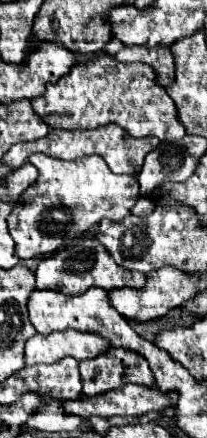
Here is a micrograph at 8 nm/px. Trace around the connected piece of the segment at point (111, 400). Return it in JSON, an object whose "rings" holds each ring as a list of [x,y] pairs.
{"rings":[[[125,384],[123,388],[93,396],[63,402],[65,414],[91,418],[91,416],[143,416],[147,412],[159,412],[175,404],[175,396],[159,392],[157,388],[143,388],[137,384]]]}

